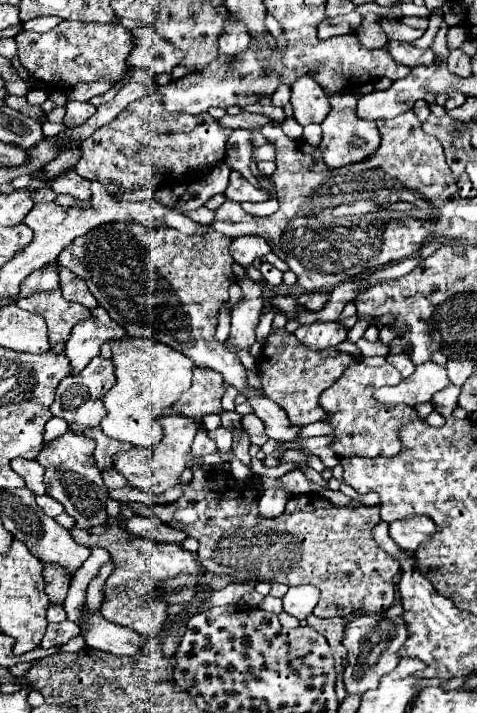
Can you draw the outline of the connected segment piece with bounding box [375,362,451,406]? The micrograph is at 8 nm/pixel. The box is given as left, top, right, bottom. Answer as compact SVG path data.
M435 362L421 364L421 368L415 368L415 372L401 380L397 386L385 386L375 392L377 400L381 404L405 404L405 406L417 406L423 402L431 402L433 394L447 388L451 384L447 370Z

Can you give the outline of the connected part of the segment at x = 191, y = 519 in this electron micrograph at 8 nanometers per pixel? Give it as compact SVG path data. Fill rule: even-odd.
M193 464L193 482L185 494L165 506L153 506L151 512L159 516L171 528L193 536L199 542L199 562L205 570L215 574L233 576L239 582L259 580L259 582L283 582L287 586L313 584L321 590L321 600L313 614L321 618L349 616L357 610L367 614L385 612L395 600L395 586L391 578L399 572L397 560L387 556L371 536L373 526L381 520L379 506L365 508L359 502L349 502L347 506L335 506L317 494L299 494L289 498L285 512L273 520L257 518L259 490L252 483L235 482L231 476L219 470L203 470L203 464Z

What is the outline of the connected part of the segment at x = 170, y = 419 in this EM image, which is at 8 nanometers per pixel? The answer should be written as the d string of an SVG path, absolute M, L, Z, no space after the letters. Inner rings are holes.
M165 414L165 416L161 416L159 424L165 430L165 438L163 438L161 446L157 446L149 452L145 448L135 446L127 452L117 452L117 456L113 458L115 470L119 474L123 474L133 488L141 488L141 490L151 492L151 494L163 494L165 490L179 486L181 474L187 466L187 458L189 458L189 452L191 452L193 438L195 438L195 432L197 432L197 422L191 420L191 418L185 418L185 416Z

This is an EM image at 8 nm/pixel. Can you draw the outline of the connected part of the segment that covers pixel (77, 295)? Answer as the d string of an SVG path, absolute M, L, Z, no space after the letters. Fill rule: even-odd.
M59 266L59 276L61 276L61 292L63 292L65 300L83 304L89 310L93 310L93 308L99 306L99 302L95 300L95 296L89 292L87 284L79 276L75 276L73 272L69 272L63 266Z

